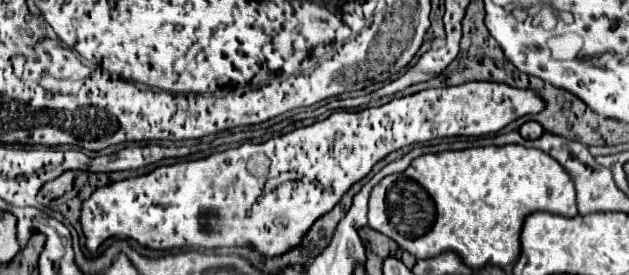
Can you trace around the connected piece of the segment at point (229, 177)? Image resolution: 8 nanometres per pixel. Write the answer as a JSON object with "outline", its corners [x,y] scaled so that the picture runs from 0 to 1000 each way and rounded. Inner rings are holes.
{"outline":[[[742,298],[698,327],[672,327],[653,349],[625,356],[622,371],[603,393],[580,393],[571,407],[539,400],[517,436],[507,436],[485,465],[472,465],[444,502],[431,502],[418,524],[386,524],[374,545],[335,560],[332,575],[281,589],[275,604],[253,604],[240,633],[202,647],[151,691],[148,713],[132,742],[129,778],[132,851],[138,865],[135,895],[141,916],[151,916],[164,873],[183,858],[211,865],[243,909],[351,902],[402,887],[415,924],[450,924],[469,902],[469,887],[479,887],[479,865],[494,829],[494,815],[507,785],[520,778],[558,684],[558,669],[583,640],[593,596],[612,575],[618,553],[688,502],[765,495],[790,480],[809,444],[835,415],[854,415],[860,400],[863,364],[857,364],[851,335],[812,320],[806,305],[790,298]],[[412,553],[431,582],[428,625],[421,640],[402,640],[393,618],[396,575]]]}

